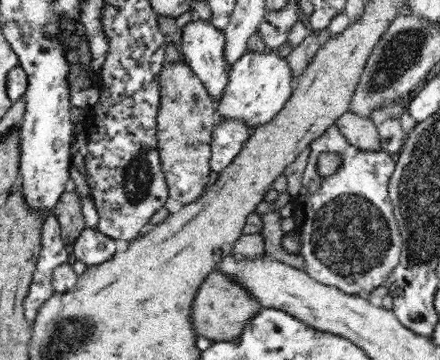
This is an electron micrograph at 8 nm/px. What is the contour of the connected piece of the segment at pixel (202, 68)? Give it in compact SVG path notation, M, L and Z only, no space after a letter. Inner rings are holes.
M195 16L182 30L181 48L183 56L185 56L184 62L199 78L199 81L204 84L206 91L211 95L214 102L217 102L223 96L223 90L225 90L230 76L230 65L225 61L225 55L223 55L225 44L225 33L222 30L215 28L209 21L203 22Z

